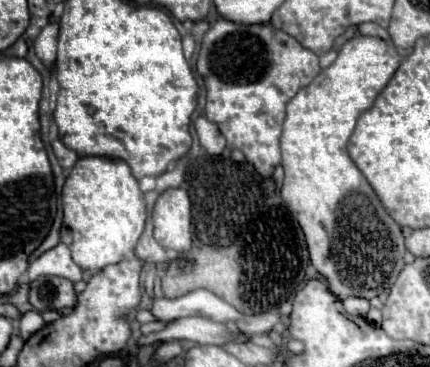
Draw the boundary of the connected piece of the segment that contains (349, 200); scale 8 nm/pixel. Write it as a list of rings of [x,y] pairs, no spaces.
[[[354,36],[342,46],[338,58],[328,68],[324,68],[306,88],[302,88],[294,98],[290,98],[286,106],[286,120],[282,124],[280,138],[284,166],[284,182],[280,188],[280,196],[306,236],[312,266],[318,270],[318,274],[326,278],[328,288],[340,300],[348,296],[360,296],[366,300],[380,296],[396,282],[404,266],[402,258],[406,248],[402,230],[388,216],[388,212],[372,192],[362,172],[350,160],[346,150],[348,138],[356,126],[358,116],[374,104],[376,96],[394,76],[398,66],[400,54],[392,44],[388,48],[388,42],[384,42],[382,38]]]

